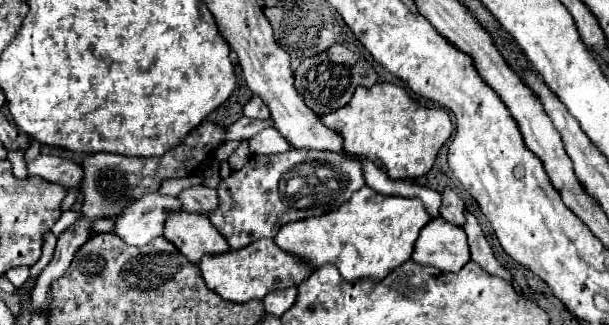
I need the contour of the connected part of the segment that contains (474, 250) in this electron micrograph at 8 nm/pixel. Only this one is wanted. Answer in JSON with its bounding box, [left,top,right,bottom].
[463,210,511,282]

